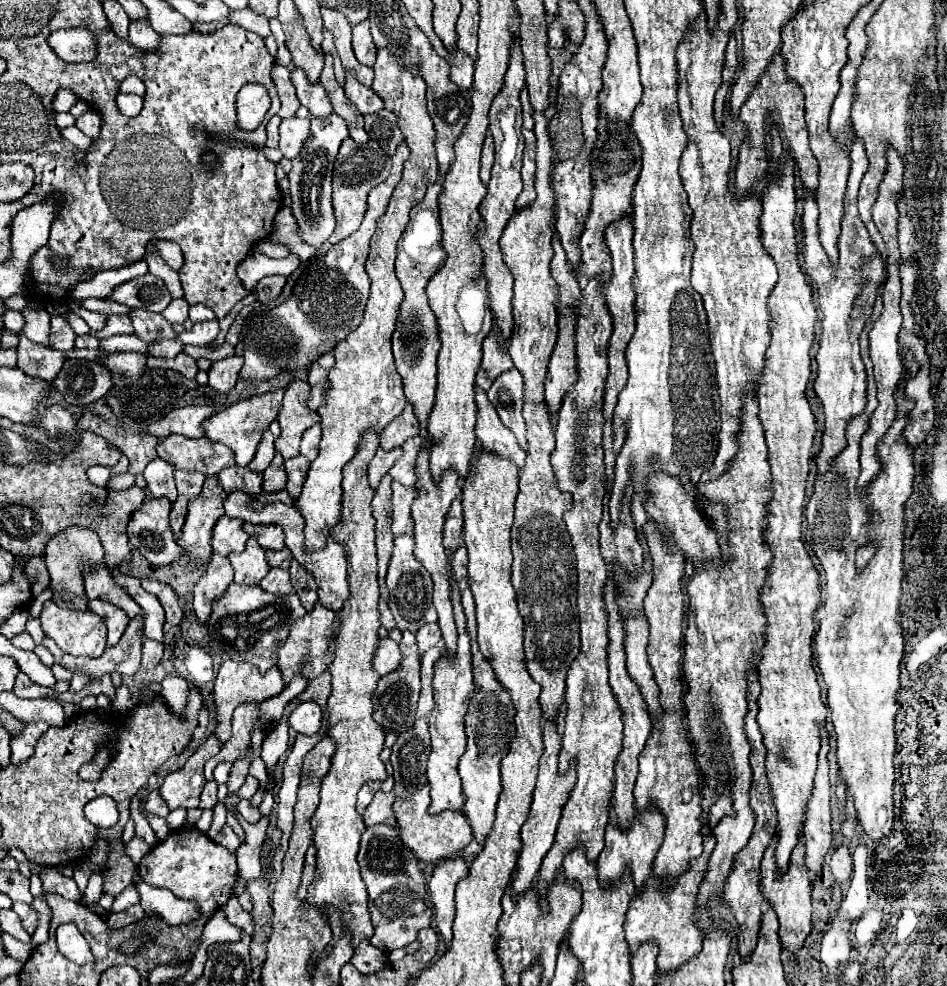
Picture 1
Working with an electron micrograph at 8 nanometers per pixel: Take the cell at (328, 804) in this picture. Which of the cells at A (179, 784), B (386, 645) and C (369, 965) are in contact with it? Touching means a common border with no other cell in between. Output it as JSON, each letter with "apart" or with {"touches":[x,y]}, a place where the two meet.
{"A":"apart","B":{"touches":[371,660]},"C":{"touches":[360,941]}}

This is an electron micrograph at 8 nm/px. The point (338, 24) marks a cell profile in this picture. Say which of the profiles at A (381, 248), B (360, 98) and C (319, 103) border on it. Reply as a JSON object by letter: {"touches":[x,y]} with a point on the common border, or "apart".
{"A":{"touches":[373,76]},"B":{"touches":[358,79]},"C":"apart"}

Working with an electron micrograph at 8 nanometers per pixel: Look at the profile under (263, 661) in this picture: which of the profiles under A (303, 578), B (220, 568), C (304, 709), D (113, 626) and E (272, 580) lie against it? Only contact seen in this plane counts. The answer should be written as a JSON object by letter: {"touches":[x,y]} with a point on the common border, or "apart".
{"A":{"touches":[300,600]},"B":{"touches":[215,600]},"C":"apart","D":"apart","E":{"touches":[273,593]}}

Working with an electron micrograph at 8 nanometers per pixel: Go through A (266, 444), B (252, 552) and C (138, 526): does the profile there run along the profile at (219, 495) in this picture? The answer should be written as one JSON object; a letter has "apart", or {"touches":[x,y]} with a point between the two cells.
{"A":"apart","B":"apart","C":{"touches":[179,545]}}

